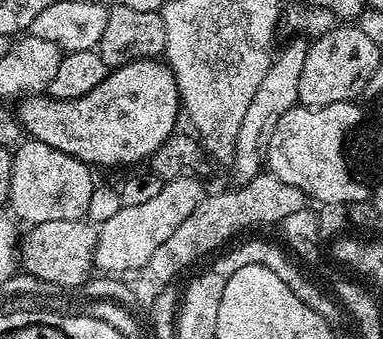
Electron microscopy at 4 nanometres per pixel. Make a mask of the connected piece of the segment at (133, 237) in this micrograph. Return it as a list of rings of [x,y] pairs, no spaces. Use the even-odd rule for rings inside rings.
[[[195,175],[175,177],[161,187],[161,195],[149,199],[138,207],[123,207],[105,224],[98,226],[99,238],[95,248],[95,269],[103,275],[127,275],[134,269],[146,270],[153,259],[153,251],[197,211],[203,202],[205,190]]]

